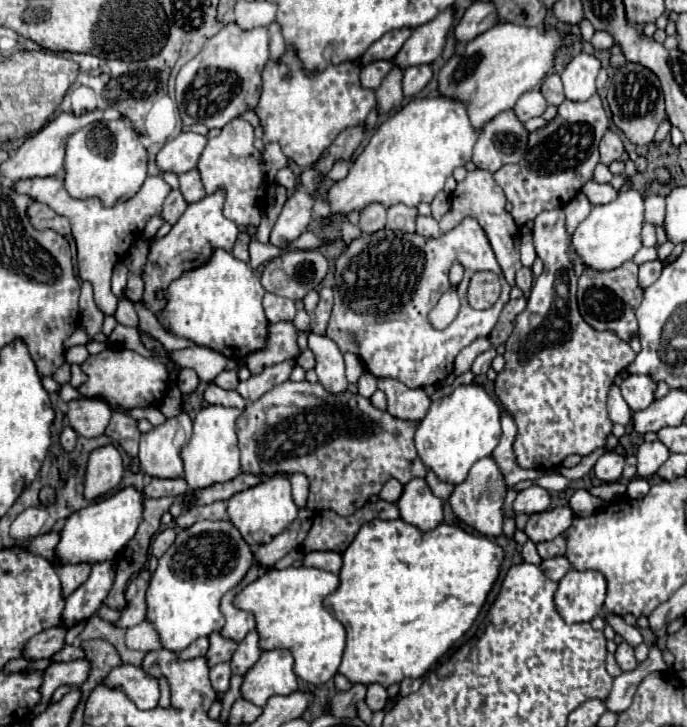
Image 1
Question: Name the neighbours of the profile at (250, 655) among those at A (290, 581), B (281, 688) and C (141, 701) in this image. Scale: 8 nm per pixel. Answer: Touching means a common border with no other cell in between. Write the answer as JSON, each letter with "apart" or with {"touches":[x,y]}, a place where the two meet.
{"A":{"touches":[259,639]},"B":{"touches":[255,663]},"C":"apart"}

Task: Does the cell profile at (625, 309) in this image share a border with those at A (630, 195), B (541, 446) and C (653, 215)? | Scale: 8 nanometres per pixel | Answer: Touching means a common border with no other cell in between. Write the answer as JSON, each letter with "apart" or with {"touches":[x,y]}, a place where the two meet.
{"A":{"touches":[609,269]},"B":{"touches":[588,323]},"C":"apart"}

